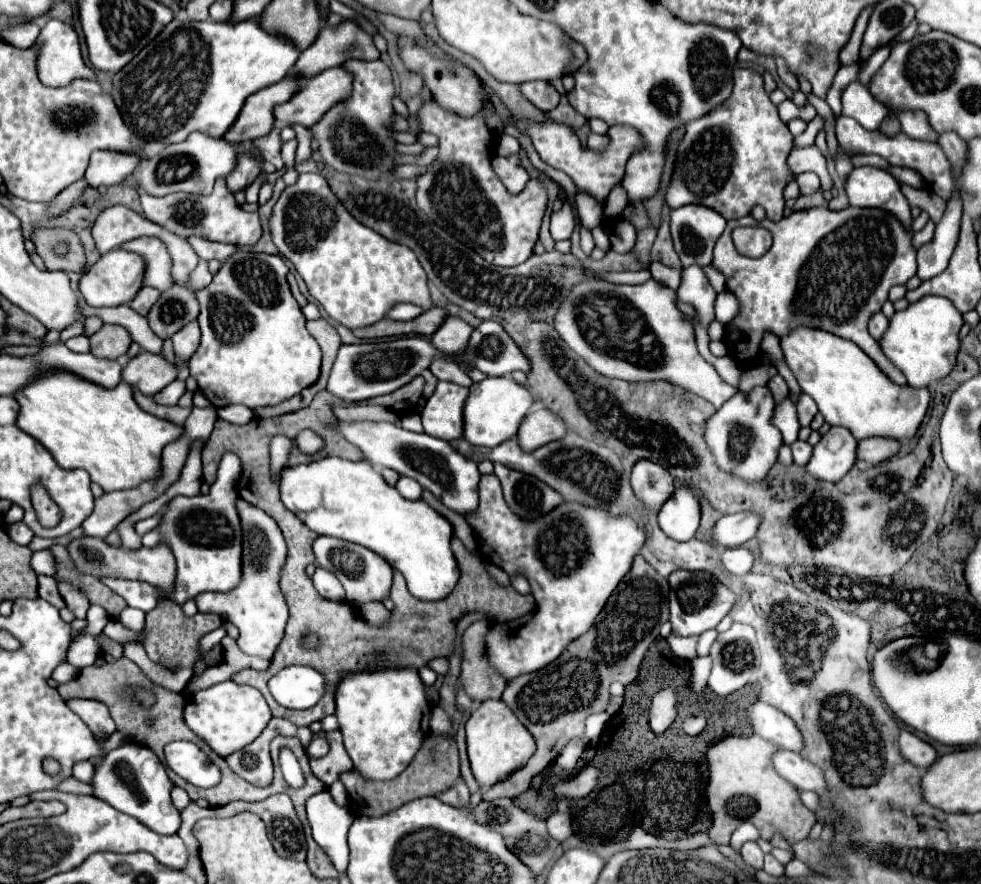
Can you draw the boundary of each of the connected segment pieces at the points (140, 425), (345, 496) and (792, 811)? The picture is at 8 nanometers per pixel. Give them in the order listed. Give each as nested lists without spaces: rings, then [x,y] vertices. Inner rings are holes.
[[[52,370],[40,374],[36,382],[20,388],[20,392],[16,392],[16,396],[12,398],[20,404],[16,426],[20,426],[26,434],[32,434],[32,438],[38,440],[52,454],[60,468],[84,468],[90,474],[92,482],[100,484],[104,492],[134,488],[142,480],[156,478],[160,474],[162,448],[182,434],[180,426],[140,410],[132,398],[132,388],[126,382],[120,382],[116,388],[104,388],[86,378],[80,378],[74,372]]]
[[[322,458],[310,464],[288,468],[282,474],[280,496],[284,506],[292,510],[316,534],[360,544],[388,560],[388,564],[406,578],[410,594],[420,600],[440,600],[448,596],[456,586],[456,580],[460,578],[456,558],[450,550],[450,540],[454,536],[452,524],[424,500],[410,502],[402,498],[398,490],[394,486],[388,486],[366,460],[350,462],[342,458]]]
[[[756,734],[728,736],[708,748],[706,800],[712,816],[708,836],[714,844],[728,844],[732,832],[742,822],[754,824],[764,840],[770,840],[774,834],[782,834],[786,842],[796,844],[808,836],[816,816],[800,802],[796,788],[774,772],[770,756],[776,750],[778,748],[772,742]]]

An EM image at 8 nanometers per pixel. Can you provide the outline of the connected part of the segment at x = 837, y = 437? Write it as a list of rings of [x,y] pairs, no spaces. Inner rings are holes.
[[[832,426],[812,450],[812,460],[804,466],[810,476],[824,482],[840,480],[856,462],[856,438],[846,430]]]

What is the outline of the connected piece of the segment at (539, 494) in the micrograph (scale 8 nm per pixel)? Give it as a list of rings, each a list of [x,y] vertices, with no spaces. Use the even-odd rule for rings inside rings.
[[[494,464],[494,474],[502,484],[506,504],[518,518],[534,520],[562,504],[562,496],[534,476],[504,468],[502,464]]]

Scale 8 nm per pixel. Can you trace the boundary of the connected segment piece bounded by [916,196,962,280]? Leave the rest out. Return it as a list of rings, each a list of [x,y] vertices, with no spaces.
[[[952,196],[948,202],[944,218],[938,222],[934,238],[918,250],[918,278],[930,280],[946,270],[948,260],[954,252],[958,232],[960,232],[960,216],[962,216],[962,202],[958,196]]]

